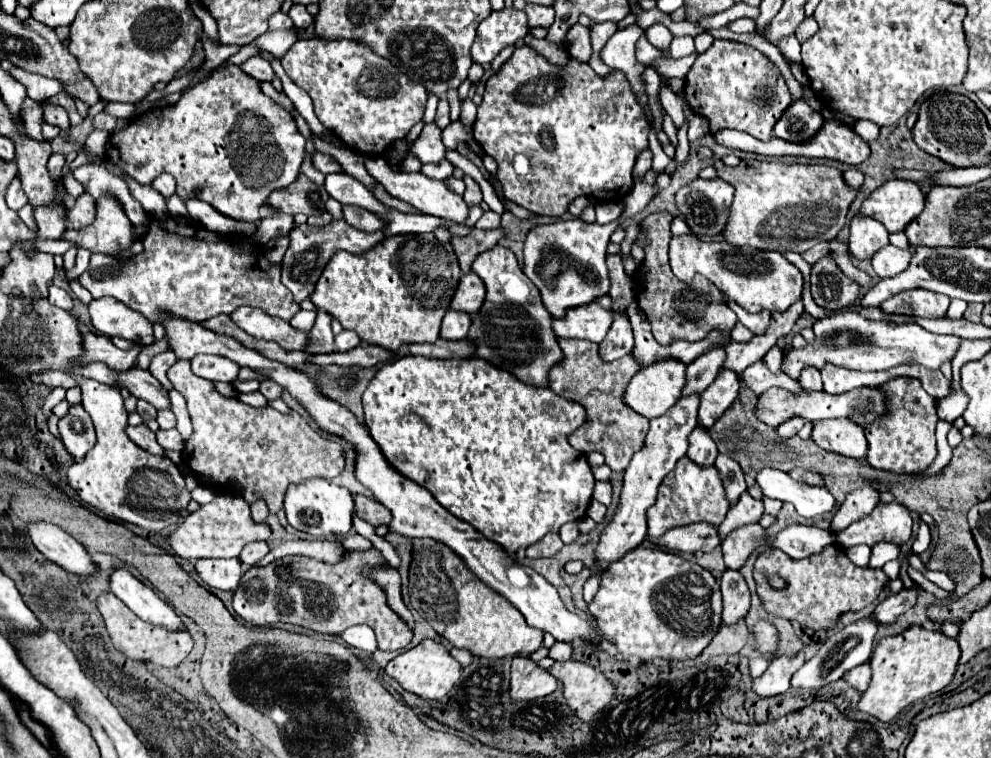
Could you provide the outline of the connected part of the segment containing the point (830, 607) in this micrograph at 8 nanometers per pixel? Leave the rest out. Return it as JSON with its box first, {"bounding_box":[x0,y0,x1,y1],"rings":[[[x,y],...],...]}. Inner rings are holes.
{"bounding_box":[753,545,889,631],"rings":[[[829,545],[821,553],[805,559],[791,559],[779,549],[765,549],[757,555],[753,565],[753,579],[757,583],[757,593],[769,613],[797,621],[801,627],[811,631],[833,629],[841,613],[861,611],[873,605],[889,581],[885,573],[871,573],[871,569],[853,565],[837,545]],[[771,573],[783,575],[789,581],[789,587],[783,591],[767,587],[767,575]]]}

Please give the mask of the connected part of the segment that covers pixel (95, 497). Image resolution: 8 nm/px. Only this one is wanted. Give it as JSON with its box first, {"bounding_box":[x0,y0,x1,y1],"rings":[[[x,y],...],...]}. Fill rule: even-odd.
{"bounding_box":[69,373,191,531],"rings":[[[75,373],[69,375],[81,383],[83,409],[89,413],[97,431],[95,447],[81,461],[75,461],[69,467],[69,487],[75,489],[87,507],[93,507],[105,519],[133,523],[147,531],[161,531],[179,525],[191,501],[191,493],[187,491],[179,469],[169,459],[143,451],[125,435],[127,411],[117,387],[107,387]]]}

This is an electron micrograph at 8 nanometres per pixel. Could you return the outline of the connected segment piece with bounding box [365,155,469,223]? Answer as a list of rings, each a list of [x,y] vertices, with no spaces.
[[[377,155],[377,157],[365,157],[365,159],[367,159],[365,167],[367,167],[369,175],[371,175],[375,181],[383,183],[391,197],[397,197],[397,199],[401,199],[401,201],[407,201],[407,203],[413,205],[419,213],[423,213],[423,215],[433,215],[433,217],[441,217],[441,219],[449,219],[449,221],[453,221],[453,223],[465,223],[465,219],[469,217],[469,209],[467,209],[467,203],[463,201],[463,197],[451,195],[451,191],[447,191],[447,187],[443,187],[443,181],[427,179],[425,175],[419,175],[419,173],[393,171],[381,155]]]

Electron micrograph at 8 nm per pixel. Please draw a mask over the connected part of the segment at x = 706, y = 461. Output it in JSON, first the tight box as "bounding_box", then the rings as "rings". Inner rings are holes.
{"bounding_box":[687,427,717,467],"rings":[[[695,427],[695,431],[691,431],[687,457],[699,467],[711,467],[715,463],[715,457],[717,457],[715,443],[711,443],[711,437],[703,427]]]}

